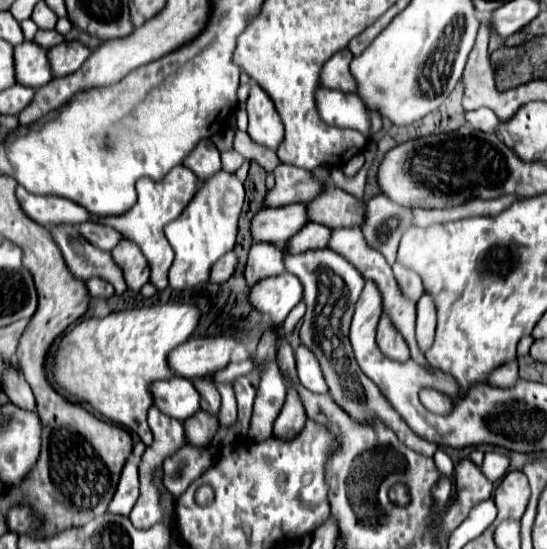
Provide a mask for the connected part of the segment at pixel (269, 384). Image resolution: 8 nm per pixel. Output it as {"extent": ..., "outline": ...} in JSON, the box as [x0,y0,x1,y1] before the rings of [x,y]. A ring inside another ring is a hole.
{"extent":[248,362,286,442],"outline":[[[270,362],[262,372],[262,380],[254,400],[254,412],[248,430],[248,436],[252,440],[262,442],[272,436],[272,424],[280,414],[284,400],[286,400],[286,386],[282,372],[276,362]]]}

